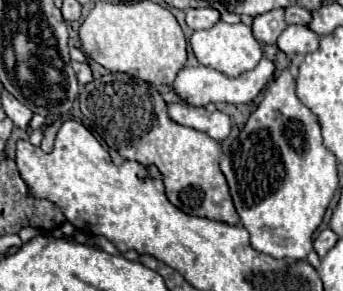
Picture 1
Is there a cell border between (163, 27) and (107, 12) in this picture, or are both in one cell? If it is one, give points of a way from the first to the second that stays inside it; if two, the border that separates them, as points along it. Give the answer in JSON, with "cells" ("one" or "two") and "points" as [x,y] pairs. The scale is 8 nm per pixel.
{"cells":"one","points":[[157,29]]}

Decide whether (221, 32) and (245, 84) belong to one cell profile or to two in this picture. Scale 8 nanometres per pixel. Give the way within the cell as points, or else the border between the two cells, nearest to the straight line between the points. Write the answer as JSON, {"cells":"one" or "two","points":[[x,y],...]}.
{"cells":"two","points":[[200,64],[204,65],[204,67],[215,69],[228,77],[236,78],[246,73],[246,71],[254,69],[263,59],[264,55]]}

